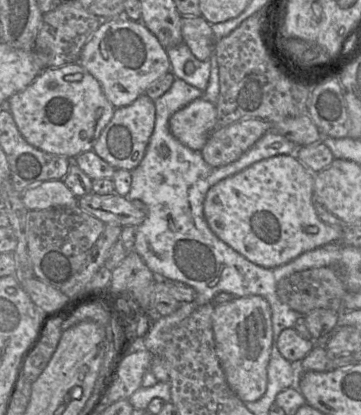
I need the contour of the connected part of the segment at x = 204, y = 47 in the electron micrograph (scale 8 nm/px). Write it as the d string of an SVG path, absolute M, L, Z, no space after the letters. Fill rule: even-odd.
M182 16L181 32L192 54L200 61L208 60L214 47L211 25L202 16Z

